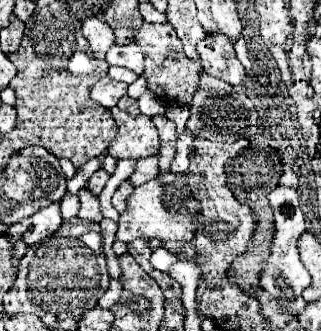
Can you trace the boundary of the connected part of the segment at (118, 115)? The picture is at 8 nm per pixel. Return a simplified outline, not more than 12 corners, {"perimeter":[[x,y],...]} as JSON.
{"perimeter":[[110,110],[118,136],[110,156],[146,158],[158,154],[158,130],[150,116]]}

